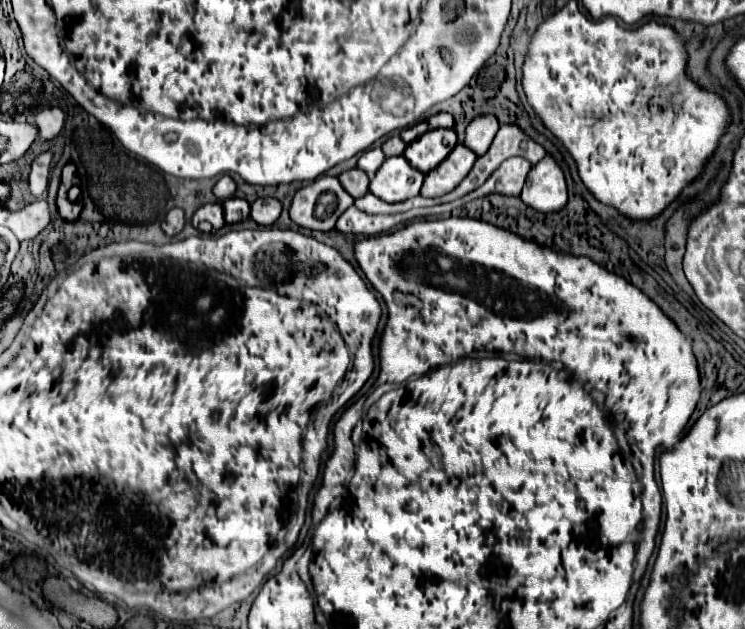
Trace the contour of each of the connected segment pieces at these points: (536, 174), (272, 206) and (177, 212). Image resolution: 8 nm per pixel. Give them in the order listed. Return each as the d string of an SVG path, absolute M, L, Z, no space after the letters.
M550 156L532 166L520 198L526 206L544 214L560 212L566 206L566 180L560 166Z
M258 198L252 204L252 212L250 212L252 220L262 226L272 226L280 214L282 214L282 202L276 198Z
M172 208L172 210L166 214L164 222L162 222L162 230L164 230L168 236L176 236L176 234L182 232L184 222L186 222L186 220L184 220L184 212L182 212L180 208Z

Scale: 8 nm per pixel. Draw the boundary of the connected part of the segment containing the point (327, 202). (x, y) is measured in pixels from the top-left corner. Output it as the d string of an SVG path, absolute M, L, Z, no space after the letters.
M320 176L294 194L290 218L302 228L328 232L334 228L342 212L352 204L354 198L342 188L338 178Z

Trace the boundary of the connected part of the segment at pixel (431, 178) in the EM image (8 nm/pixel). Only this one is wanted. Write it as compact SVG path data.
M462 142L456 144L456 148L446 156L446 160L434 168L432 172L426 174L424 186L422 186L422 196L424 198L438 198L454 190L470 172L474 166L474 152L470 152Z

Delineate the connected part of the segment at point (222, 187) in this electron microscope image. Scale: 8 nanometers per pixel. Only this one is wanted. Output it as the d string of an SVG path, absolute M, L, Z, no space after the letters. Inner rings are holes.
M222 176L218 182L216 182L216 186L214 186L214 196L218 198L218 200L226 200L226 198L230 198L232 194L234 194L234 190L236 190L236 184L234 184L234 180L230 178L230 176Z

